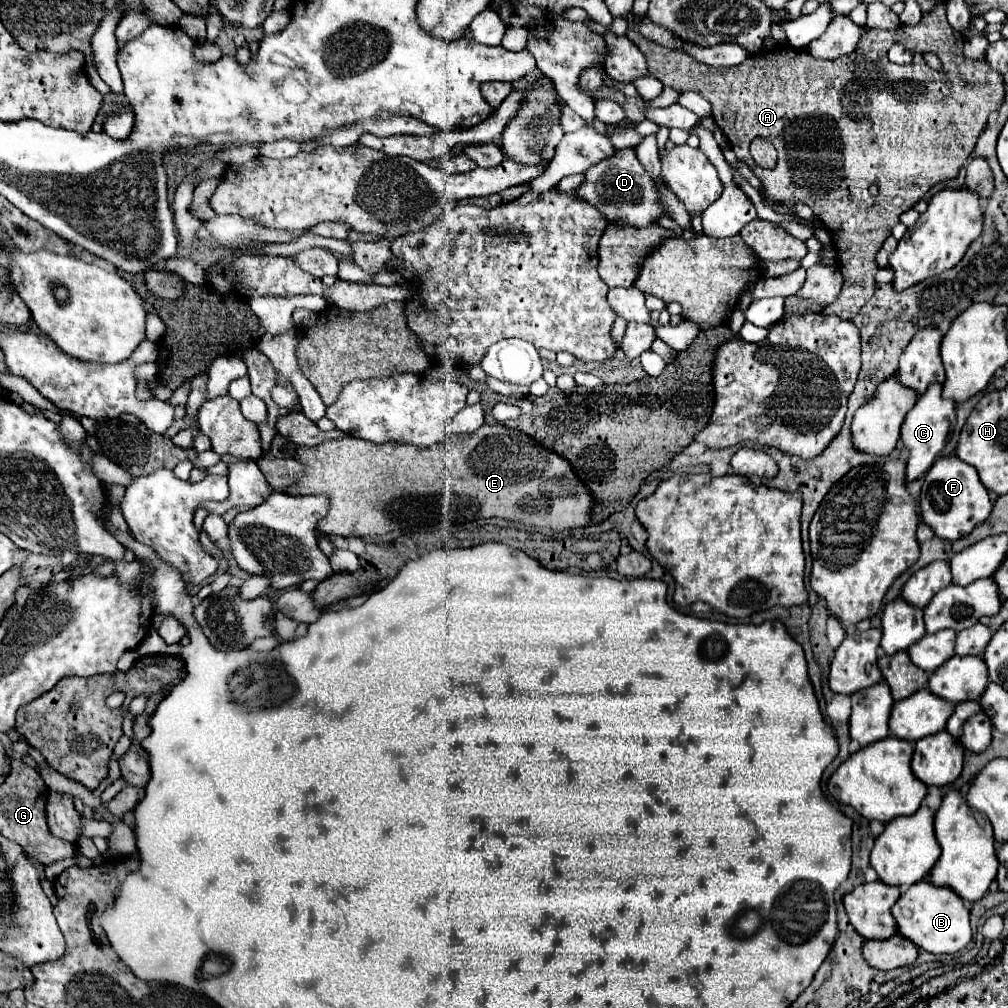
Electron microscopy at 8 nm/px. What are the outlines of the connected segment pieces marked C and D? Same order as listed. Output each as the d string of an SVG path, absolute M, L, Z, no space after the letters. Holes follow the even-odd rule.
M931 384L929 390L919 396L911 412L905 416L905 422L901 426L901 442L909 450L907 458L907 484L923 476L931 464L935 462L935 456L945 448L947 434L955 422L955 402L941 398L941 384Z
M633 148L617 150L607 164L595 164L585 172L585 182L575 190L581 200L597 206L611 224L633 224L633 226L649 226L659 222L659 216L667 216L667 208L661 204L657 194L657 184L643 170L641 162L635 156ZM607 168L607 170L605 170Z

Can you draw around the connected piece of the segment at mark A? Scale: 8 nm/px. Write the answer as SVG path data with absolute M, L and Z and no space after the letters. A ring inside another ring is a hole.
M945 2L923 14L917 26L899 26L895 30L869 28L857 48L837 60L817 60L807 54L807 50L777 46L769 52L761 50L759 54L749 56L739 66L711 68L691 58L685 50L669 50L643 38L635 28L629 28L625 36L643 52L651 76L677 92L691 90L711 102L713 120L727 136L737 158L761 180L761 196L769 208L775 208L777 204L795 206L803 202L813 210L815 218L825 224L833 236L845 284L839 298L831 306L823 308L823 314L835 314L843 320L851 320L873 296L875 272L879 270L875 254L883 246L885 238L891 236L891 228L899 224L899 216L911 210L929 192L929 188L939 182L953 180L959 174L963 164L969 160L987 118L997 110L1005 96L1003 76L997 70L991 70L981 60L965 58L965 38L949 26ZM895 42L913 52L911 64L899 66L889 62L887 50ZM925 52L939 56L943 66L941 72L925 64ZM753 138L765 138L777 148L779 160L773 170L759 168L751 158L749 146ZM871 184L879 186L877 196L869 194Z

